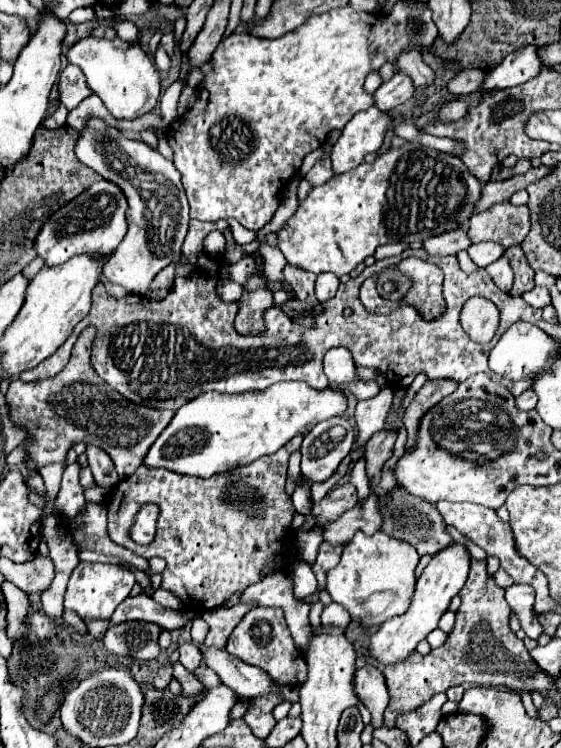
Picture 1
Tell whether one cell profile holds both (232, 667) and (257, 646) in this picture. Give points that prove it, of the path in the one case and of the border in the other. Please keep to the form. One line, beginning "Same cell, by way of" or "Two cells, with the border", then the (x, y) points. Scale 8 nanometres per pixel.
Two cells, with the border (225, 649), (232, 656), (240, 658), (242, 662), (263, 670), (279, 687), (299, 685)

